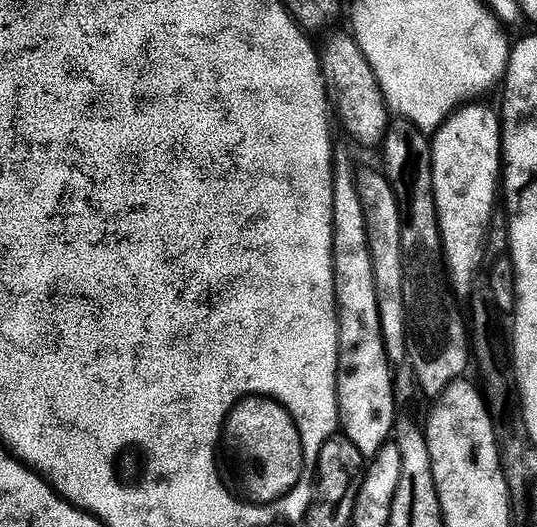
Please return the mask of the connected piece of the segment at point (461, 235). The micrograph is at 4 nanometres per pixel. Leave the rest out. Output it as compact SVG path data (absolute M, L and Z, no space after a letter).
M467 104L451 115L438 130L434 131L431 142L431 167L433 168L433 186L435 203L439 213L439 231L443 237L443 256L449 278L461 289L471 286L471 277L475 274L475 265L479 262L479 253L483 250L483 241L487 238L487 229L491 226L491 217L495 214L495 193L501 190L501 163L503 161L503 128L501 118L483 104Z

